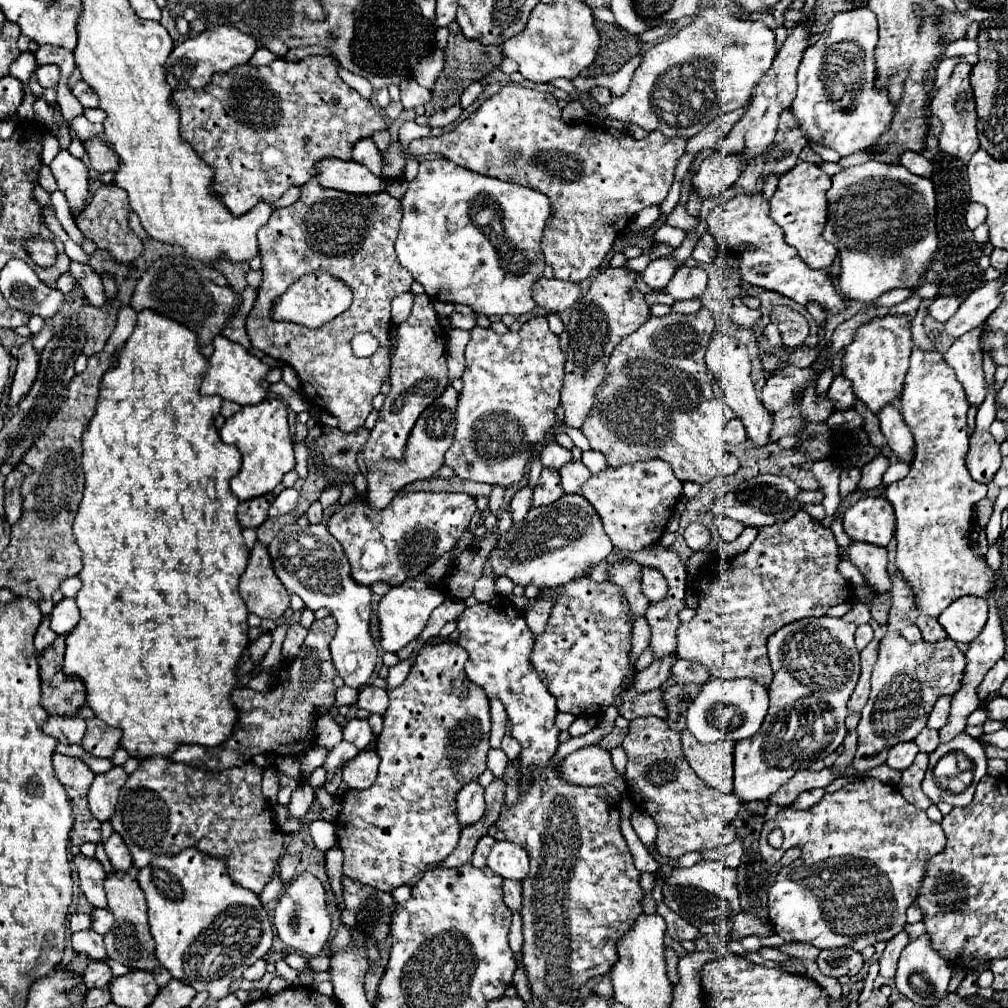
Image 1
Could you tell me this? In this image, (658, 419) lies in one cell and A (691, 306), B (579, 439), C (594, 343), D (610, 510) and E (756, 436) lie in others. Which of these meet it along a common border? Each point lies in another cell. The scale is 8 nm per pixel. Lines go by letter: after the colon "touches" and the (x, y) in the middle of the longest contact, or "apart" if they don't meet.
A: touches (686, 313)
B: touches (586, 438)
C: touches (606, 367)
D: touches (648, 459)
E: touches (706, 351)

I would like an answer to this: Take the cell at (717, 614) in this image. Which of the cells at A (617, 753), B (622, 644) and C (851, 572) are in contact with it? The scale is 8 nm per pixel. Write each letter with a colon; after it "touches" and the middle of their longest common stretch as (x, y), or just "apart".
A: apart
B: apart
C: touches (842, 573)

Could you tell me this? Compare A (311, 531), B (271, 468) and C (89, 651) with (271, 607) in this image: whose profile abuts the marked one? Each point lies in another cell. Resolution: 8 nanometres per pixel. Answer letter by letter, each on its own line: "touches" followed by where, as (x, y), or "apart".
A: touches (274, 572)
B: apart
C: touches (239, 582)

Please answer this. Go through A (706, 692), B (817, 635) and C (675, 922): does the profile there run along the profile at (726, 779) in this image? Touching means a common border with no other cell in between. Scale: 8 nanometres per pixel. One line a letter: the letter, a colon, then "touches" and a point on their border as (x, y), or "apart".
A: touches (707, 743)
B: touches (733, 766)
C: apart

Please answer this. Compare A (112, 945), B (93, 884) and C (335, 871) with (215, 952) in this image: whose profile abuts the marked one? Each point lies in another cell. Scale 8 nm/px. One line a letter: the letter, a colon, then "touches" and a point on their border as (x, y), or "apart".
A: touches (147, 918)
B: apart
C: apart

